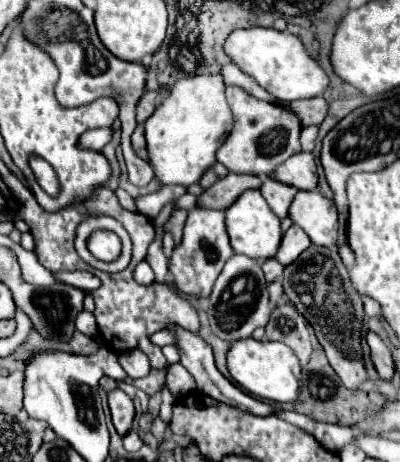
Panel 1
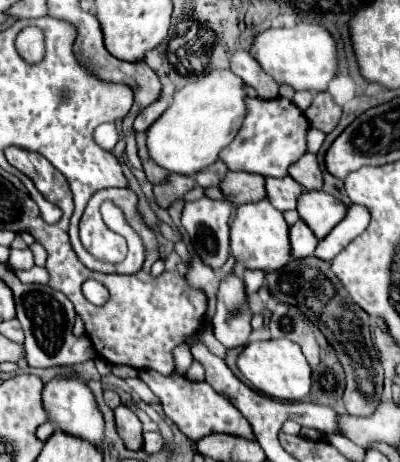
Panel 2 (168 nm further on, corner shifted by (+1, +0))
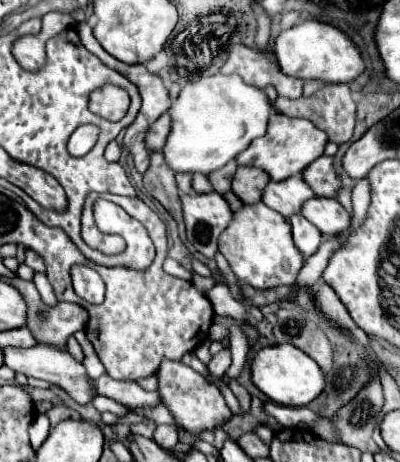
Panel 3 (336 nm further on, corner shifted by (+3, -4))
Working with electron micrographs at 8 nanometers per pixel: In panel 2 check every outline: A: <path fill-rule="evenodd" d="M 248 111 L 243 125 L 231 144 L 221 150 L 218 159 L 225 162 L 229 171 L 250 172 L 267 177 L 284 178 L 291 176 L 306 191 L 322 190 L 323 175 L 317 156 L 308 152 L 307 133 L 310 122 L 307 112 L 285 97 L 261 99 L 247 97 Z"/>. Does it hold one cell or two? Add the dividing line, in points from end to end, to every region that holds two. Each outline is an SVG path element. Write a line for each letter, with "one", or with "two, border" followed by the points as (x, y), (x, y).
A: two, border (307, 152), (287, 169), (288, 174)

